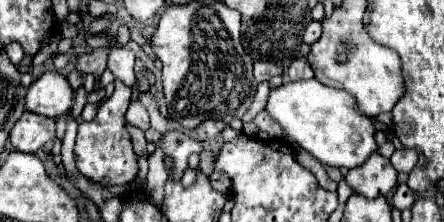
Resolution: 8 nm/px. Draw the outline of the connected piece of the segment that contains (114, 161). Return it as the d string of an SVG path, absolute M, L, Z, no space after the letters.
M114 80L114 94L100 102L96 116L90 122L82 122L78 128L78 136L76 136L76 148L74 148L74 156L76 156L76 168L80 170L82 176L100 182L100 184L126 184L130 180L136 178L138 172L138 164L136 164L136 154L132 150L132 142L130 142L130 134L124 128L124 114L128 110L130 104L130 88L124 88L124 84L120 80Z

